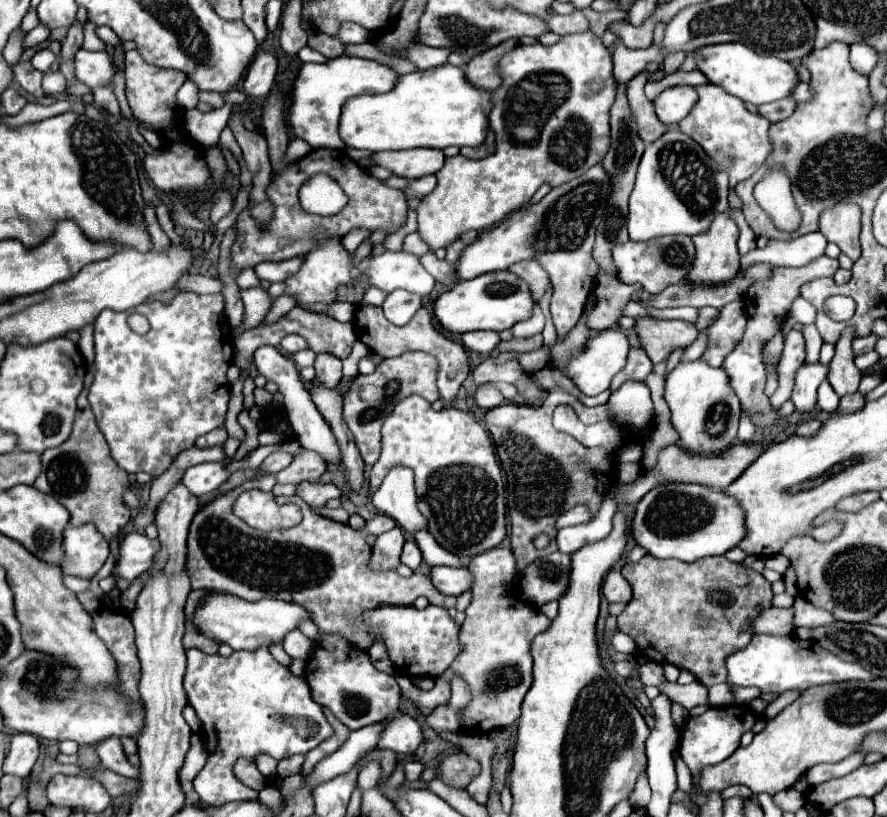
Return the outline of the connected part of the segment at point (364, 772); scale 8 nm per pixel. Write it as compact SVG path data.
M370 762L360 770L358 786L360 788L374 788L378 784L378 778L380 778L380 768L376 762Z

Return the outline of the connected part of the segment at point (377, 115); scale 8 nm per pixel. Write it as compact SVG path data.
M442 64L434 66L430 70L418 70L414 74L400 76L394 90L386 94L374 94L374 96L356 96L350 98L342 106L342 118L340 118L340 138L346 146L370 150L370 152L382 152L382 150L406 150L406 148L448 148L448 146L480 146L486 140L486 134L490 130L488 116L492 110L492 94L484 92L476 86L472 86L464 70L460 66Z

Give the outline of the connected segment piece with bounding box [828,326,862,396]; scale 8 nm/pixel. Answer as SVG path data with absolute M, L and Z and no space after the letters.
M848 326L840 340L836 342L836 356L830 362L830 372L828 372L828 382L832 384L834 392L838 396L846 396L858 390L862 372L854 366L852 358L852 340L854 340L854 328Z

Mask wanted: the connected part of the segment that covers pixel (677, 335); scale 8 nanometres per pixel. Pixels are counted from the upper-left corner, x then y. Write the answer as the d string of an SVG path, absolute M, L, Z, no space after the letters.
M636 318L634 328L652 364L666 362L674 350L688 348L698 338L696 326L682 320Z

